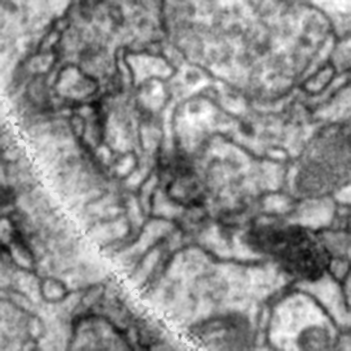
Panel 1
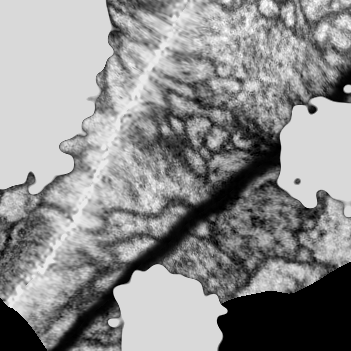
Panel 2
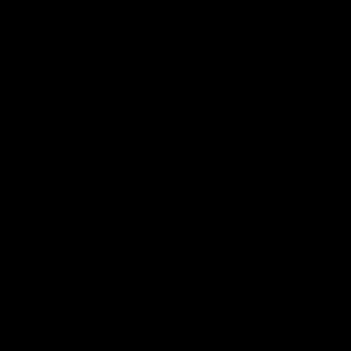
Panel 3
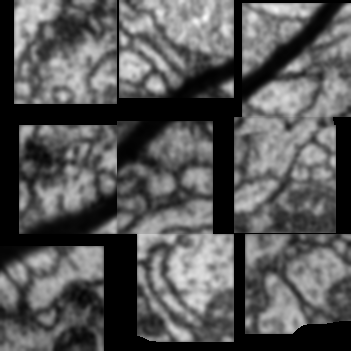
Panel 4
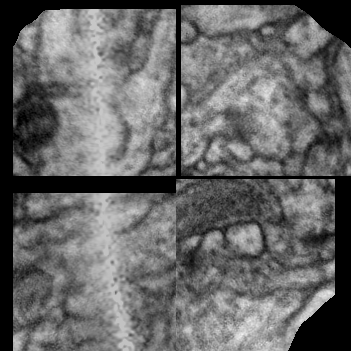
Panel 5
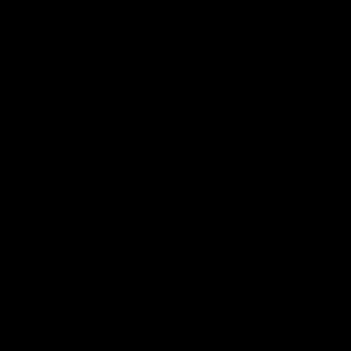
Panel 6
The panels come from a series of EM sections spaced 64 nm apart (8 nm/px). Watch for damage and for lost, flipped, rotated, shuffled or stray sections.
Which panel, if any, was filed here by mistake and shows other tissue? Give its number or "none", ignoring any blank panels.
none

